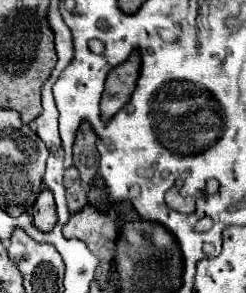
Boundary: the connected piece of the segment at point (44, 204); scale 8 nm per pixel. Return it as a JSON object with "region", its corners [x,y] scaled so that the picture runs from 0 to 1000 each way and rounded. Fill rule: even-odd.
{"region":[[[171,648],[154,683],[138,689],[130,765],[163,792],[195,792],[228,765],[228,703],[220,703],[220,669],[203,662],[203,648]]]}

